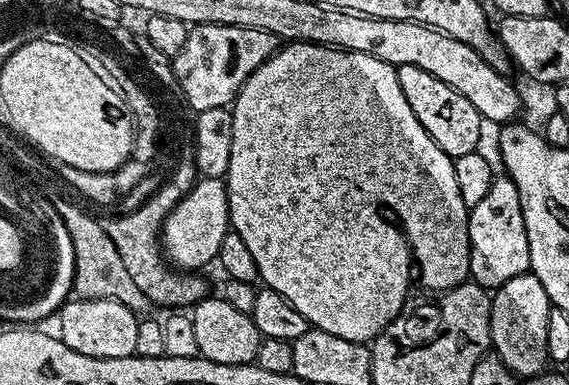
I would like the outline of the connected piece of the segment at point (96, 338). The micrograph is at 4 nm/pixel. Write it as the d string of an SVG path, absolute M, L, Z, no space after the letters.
M75 298L59 307L59 330L57 336L73 352L81 352L81 356L93 356L101 360L117 360L129 358L137 348L137 324L140 319L136 311L130 310L112 298L93 300L92 298Z

